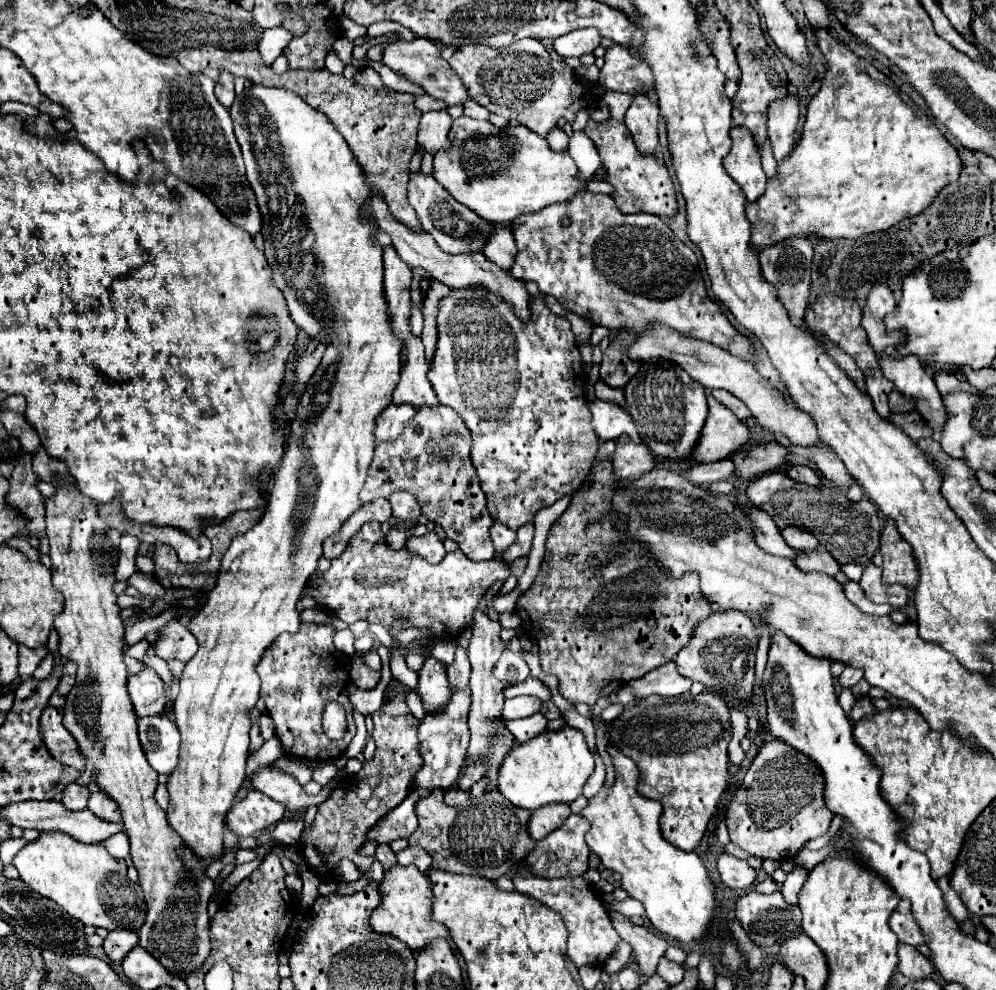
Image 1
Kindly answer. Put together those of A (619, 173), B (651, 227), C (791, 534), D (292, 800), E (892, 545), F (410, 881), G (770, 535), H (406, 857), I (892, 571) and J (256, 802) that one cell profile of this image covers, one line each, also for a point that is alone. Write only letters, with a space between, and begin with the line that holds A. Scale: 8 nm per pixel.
A
B
C
D
E I
F
G
H
J

